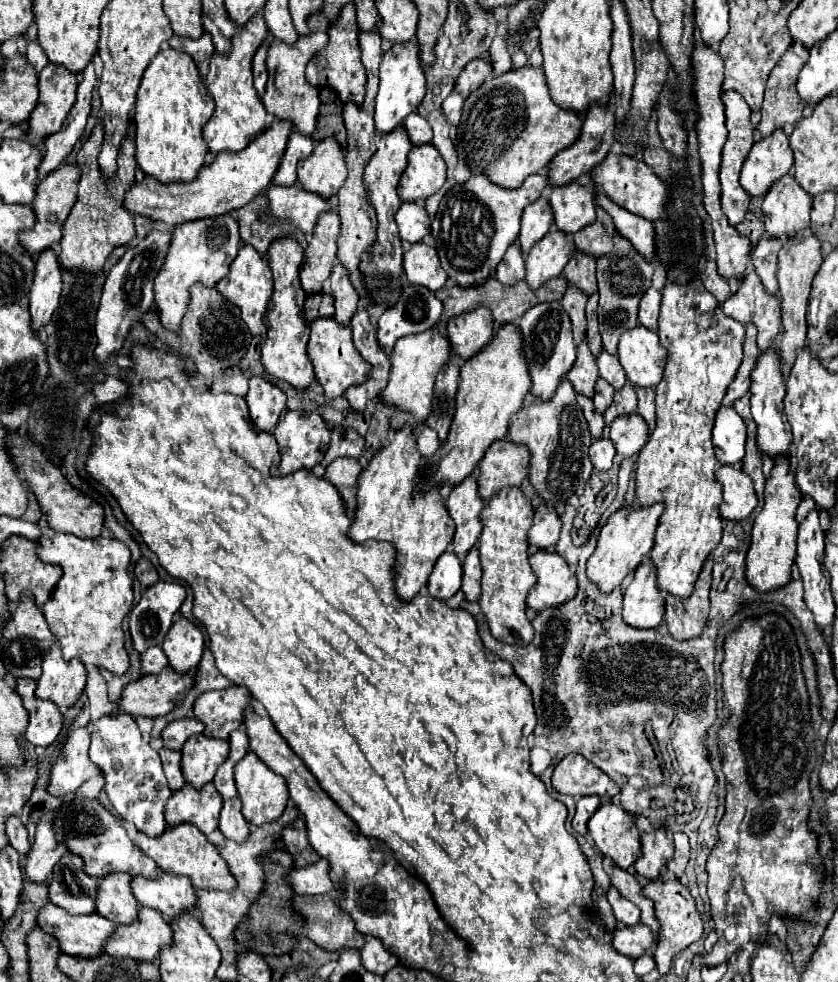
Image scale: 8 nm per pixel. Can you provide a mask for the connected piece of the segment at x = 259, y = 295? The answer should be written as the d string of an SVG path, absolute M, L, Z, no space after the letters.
M242 246L236 260L230 266L230 272L226 278L222 278L216 284L216 290L242 310L242 320L248 324L252 336L262 336L266 338L266 326L264 326L264 314L270 302L270 296L274 292L274 280L272 280L272 270L268 268L268 262L252 248L252 246Z

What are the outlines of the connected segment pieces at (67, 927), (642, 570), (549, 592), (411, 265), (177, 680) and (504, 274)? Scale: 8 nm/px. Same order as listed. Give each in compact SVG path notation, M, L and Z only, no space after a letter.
M46 904L38 916L38 928L56 936L62 952L84 958L96 958L104 954L104 944L116 926L116 922L100 914L68 916L68 912L54 904Z
M644 560L640 568L634 572L634 580L624 590L624 620L634 628L656 628L664 620L664 596L656 588L656 568L652 568L652 560Z
M536 550L530 556L530 566L538 578L536 586L528 594L528 606L534 610L544 610L560 606L572 596L576 596L578 580L568 568L566 560L554 550Z
M416 242L404 254L404 272L410 284L422 284L432 288L434 292L444 288L448 274L442 270L440 260L436 256L436 248L428 246L426 242Z
M164 668L158 674L144 674L124 688L120 712L132 716L164 716L194 684L194 674L180 676L180 672L172 672L172 668Z
M512 244L506 252L506 256L502 258L502 262L496 268L496 280L500 280L506 286L512 286L520 280L524 280L526 276L526 268L524 268L524 254L520 252L518 244Z

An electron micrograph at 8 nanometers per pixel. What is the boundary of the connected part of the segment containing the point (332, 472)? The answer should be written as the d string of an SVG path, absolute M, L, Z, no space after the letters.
M336 458L328 468L324 478L330 480L340 496L344 498L346 512L354 516L356 512L356 490L358 490L358 476L362 472L362 464L356 458Z

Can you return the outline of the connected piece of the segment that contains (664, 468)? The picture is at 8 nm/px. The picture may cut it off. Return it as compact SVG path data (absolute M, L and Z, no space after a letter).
M694 276L688 284L676 284L676 282L666 282L664 288L662 288L662 310L660 310L660 318L658 318L658 336L660 336L660 344L668 350L668 360L666 360L666 368L664 368L664 376L660 380L660 384L656 386L656 428L654 432L650 434L646 446L638 452L638 468L636 468L636 496L640 498L640 506L650 506L654 502L666 502L666 510L664 514L660 516L660 524L658 524L658 530L656 530L656 542L654 542L654 548L650 552L650 558L654 560L656 568L658 568L658 588L662 592L668 592L668 594L674 594L678 598L688 598L692 594L692 588L694 588L694 582L698 578L698 572L704 564L704 560L708 558L708 554L718 546L720 538L722 538L722 518L720 518L720 496L722 496L722 488L720 488L720 482L716 480L714 472L716 472L716 466L718 466L718 460L716 460L716 454L714 454L714 448L712 448L712 424L714 424L714 416L718 412L718 408L722 406L722 398L726 394L726 388L730 386L730 382L734 380L734 374L742 362L742 356L744 356L744 350L742 350L742 344L744 344L744 336L746 336L746 328L742 324L736 324L736 320L732 320L730 316L724 316L722 312L722 306L720 302L716 300L714 294L710 294L702 280L698 276Z

